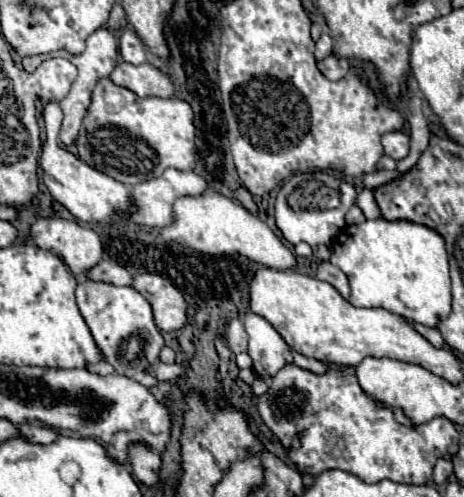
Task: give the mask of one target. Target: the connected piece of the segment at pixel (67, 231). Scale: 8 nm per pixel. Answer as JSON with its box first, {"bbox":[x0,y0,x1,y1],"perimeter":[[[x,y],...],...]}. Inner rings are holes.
{"bbox":[32,219,104,275],"perimeter":[[[38,219],[32,229],[32,241],[40,249],[56,253],[74,275],[82,275],[92,269],[104,254],[100,237],[78,225],[76,221],[66,219]]]}

